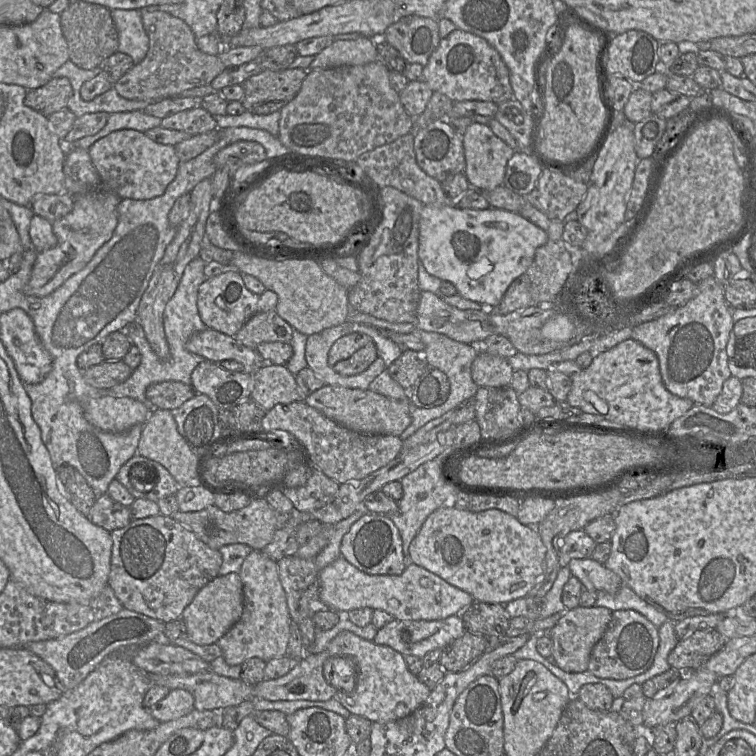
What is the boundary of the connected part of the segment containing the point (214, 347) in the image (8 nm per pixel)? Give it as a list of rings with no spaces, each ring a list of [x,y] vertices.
[[[210,328],[193,334],[186,343],[186,349],[215,363],[238,361],[246,370],[254,370],[262,364],[256,349],[246,347],[234,337]]]

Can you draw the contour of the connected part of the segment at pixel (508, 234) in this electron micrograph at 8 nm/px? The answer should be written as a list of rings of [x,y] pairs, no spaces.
[[[424,205],[419,221],[418,258],[429,274],[451,282],[460,296],[495,307],[510,284],[531,266],[537,248],[547,241],[547,233],[518,212]]]

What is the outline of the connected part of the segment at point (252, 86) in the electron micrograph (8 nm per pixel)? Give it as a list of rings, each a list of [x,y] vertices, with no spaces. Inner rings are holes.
[[[288,68],[282,71],[263,69],[244,83],[242,104],[245,110],[266,115],[281,110],[293,100],[308,75],[308,69]]]

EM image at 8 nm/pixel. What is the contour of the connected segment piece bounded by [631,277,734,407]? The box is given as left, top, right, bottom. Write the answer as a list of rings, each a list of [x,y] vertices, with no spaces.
[[[708,277],[697,284],[697,295],[684,306],[656,320],[633,327],[631,338],[657,355],[663,384],[671,394],[690,399],[694,404],[711,407],[720,394],[725,380],[731,377],[726,345],[733,326],[732,308],[725,300],[722,285],[716,281],[715,277]]]

